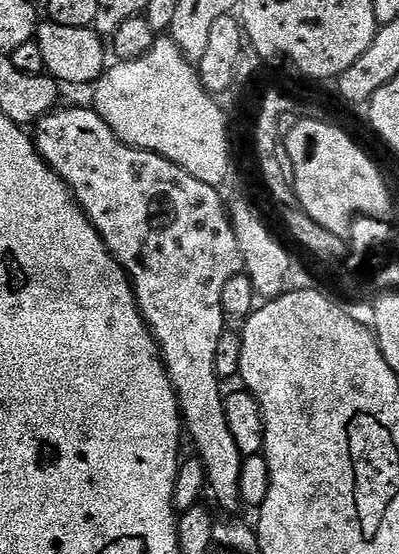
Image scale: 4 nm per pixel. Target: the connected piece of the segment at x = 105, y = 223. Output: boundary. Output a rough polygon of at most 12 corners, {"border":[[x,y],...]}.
{"border":[[95,109],[35,123],[160,347],[222,509],[245,455],[214,368],[244,270],[217,187]]}

